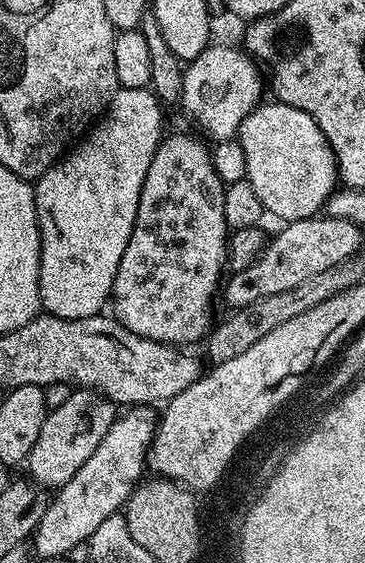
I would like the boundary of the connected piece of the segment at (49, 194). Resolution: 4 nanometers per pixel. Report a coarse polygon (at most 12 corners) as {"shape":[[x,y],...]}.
{"shape":[[150,87],[33,184],[45,314],[107,306],[164,138]]}

